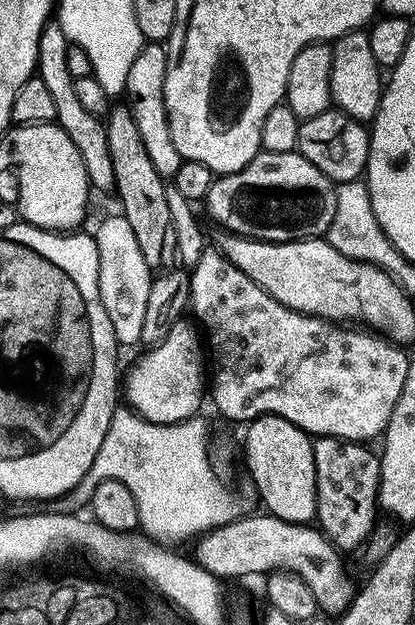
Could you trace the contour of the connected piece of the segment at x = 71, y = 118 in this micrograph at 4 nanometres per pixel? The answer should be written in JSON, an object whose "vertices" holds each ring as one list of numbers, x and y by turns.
{"vertices":[[49,23,42,31,42,39,38,43,38,59,40,67,38,75,42,83,50,90,54,103,58,110,56,121,59,127,70,137,71,142,81,153,86,167,86,175,93,190,109,189,115,190,116,181,114,173,114,162,110,155,110,142,107,139,107,124,101,118,90,115,86,107,78,100,76,90,76,79,70,75,69,52,73,44,68,41,66,32,59,23]]}

